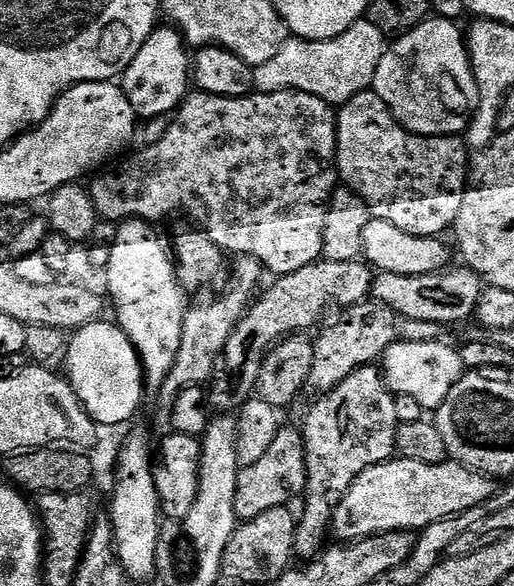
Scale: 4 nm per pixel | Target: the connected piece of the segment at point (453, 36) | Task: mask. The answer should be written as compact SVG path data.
M430 16L402 38L396 39L386 49L383 60L375 72L372 89L387 104L389 113L411 134L423 134L426 138L461 136L468 131L471 115L477 100L477 75L463 30L456 21Z

